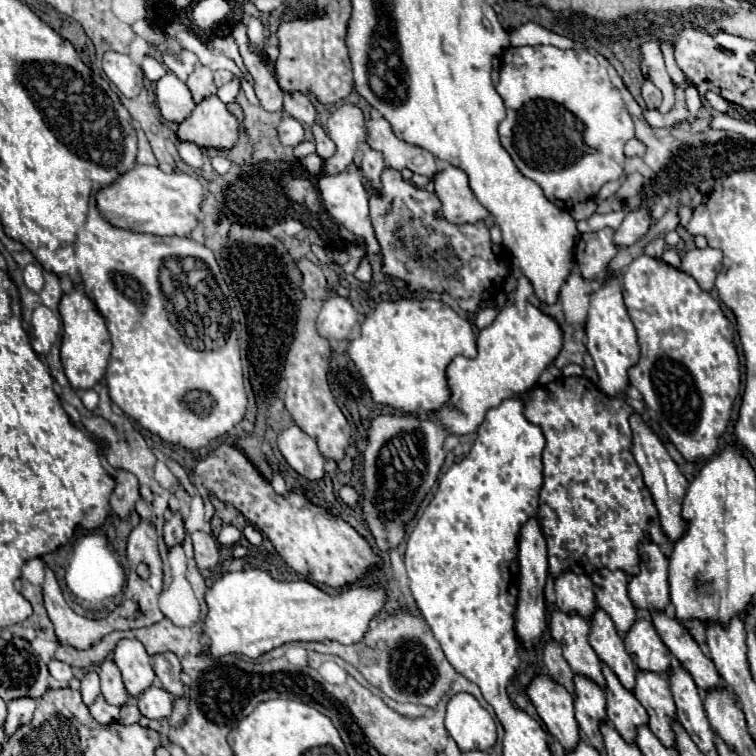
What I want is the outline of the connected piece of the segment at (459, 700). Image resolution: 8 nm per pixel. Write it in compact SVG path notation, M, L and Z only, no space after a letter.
M466 692L454 694L446 706L446 730L464 750L488 750L496 742L496 724L486 708Z

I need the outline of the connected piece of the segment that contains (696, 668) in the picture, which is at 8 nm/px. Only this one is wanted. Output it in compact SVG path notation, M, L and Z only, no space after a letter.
M652 612L652 624L658 630L666 648L680 660L680 664L692 674L694 682L702 690L712 690L720 684L720 676L714 662L700 650L698 642L682 626L678 618L666 616L666 612Z

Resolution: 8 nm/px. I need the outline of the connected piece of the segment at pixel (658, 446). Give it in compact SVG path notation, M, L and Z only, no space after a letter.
M634 412L630 416L630 426L632 426L632 434L634 434L632 454L634 454L638 466L640 466L642 474L644 474L644 484L648 486L648 490L650 490L650 494L654 498L654 504L658 508L660 526L662 526L664 534L668 536L668 540L674 544L688 530L688 522L680 516L680 512L682 512L682 500L684 500L684 494L688 490L688 480L684 478L684 474L680 472L680 468L676 466L676 462L670 458L668 450L658 440L658 436L654 434L654 430L644 422L644 418L638 412Z

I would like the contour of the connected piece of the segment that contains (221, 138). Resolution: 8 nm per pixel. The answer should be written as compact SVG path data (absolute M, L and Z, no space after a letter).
M208 96L180 122L176 134L180 140L200 148L228 150L238 142L238 120L218 96Z

